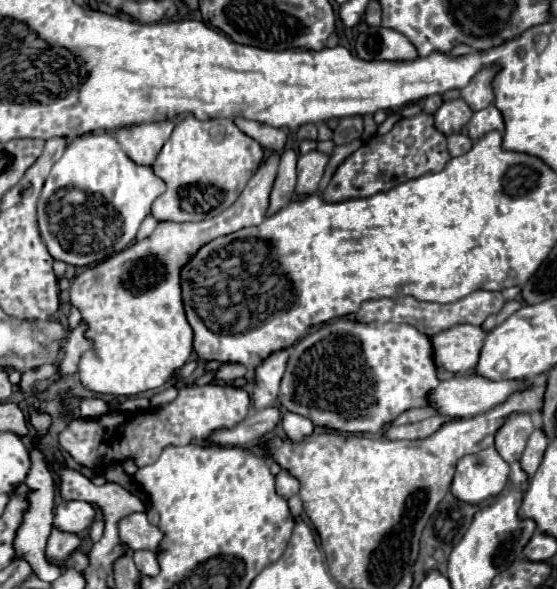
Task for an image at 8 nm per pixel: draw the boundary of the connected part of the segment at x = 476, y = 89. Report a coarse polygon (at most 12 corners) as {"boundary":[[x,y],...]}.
{"boundary":[[483,68],[461,90],[473,112],[495,100],[491,80],[499,68]]}

